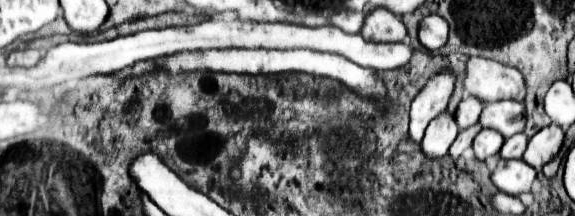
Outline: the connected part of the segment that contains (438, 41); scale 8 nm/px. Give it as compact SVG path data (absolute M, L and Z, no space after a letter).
M425 16L419 24L419 42L427 50L439 50L447 44L449 24L441 16Z

